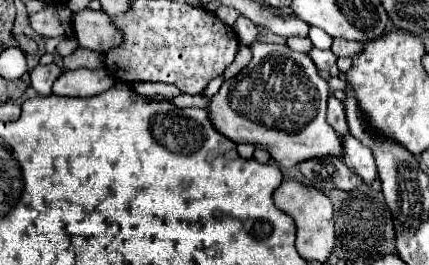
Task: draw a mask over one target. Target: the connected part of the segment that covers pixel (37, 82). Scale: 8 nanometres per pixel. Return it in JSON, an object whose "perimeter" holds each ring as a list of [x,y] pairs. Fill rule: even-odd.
{"perimeter":[[[51,63],[51,65],[37,65],[29,75],[31,75],[31,87],[39,95],[51,95],[51,85],[61,75],[61,69],[55,63]]]}

